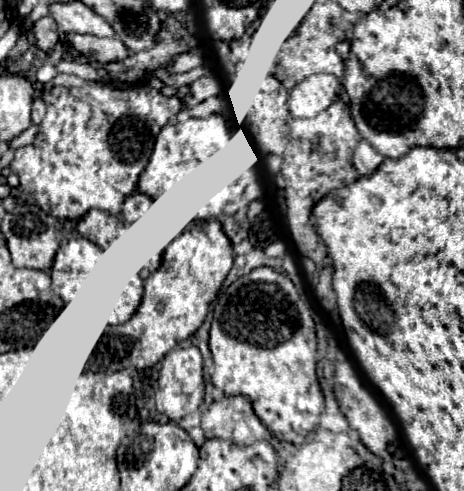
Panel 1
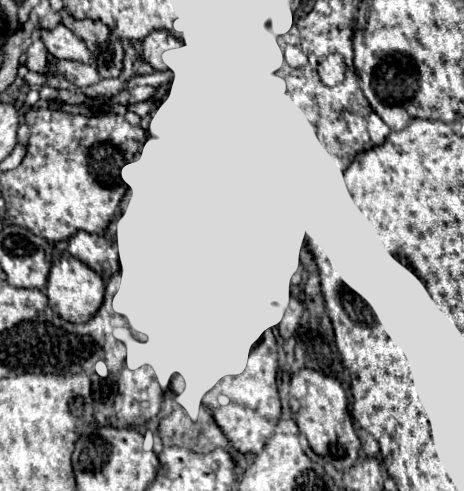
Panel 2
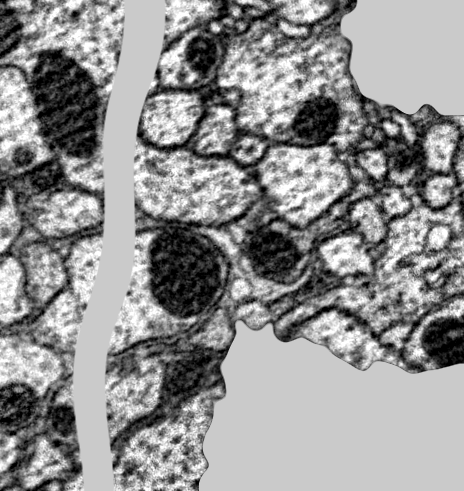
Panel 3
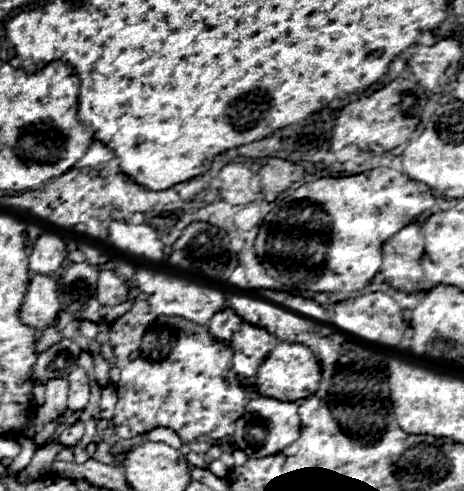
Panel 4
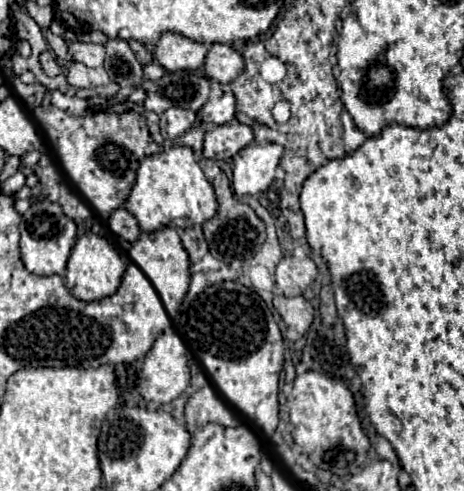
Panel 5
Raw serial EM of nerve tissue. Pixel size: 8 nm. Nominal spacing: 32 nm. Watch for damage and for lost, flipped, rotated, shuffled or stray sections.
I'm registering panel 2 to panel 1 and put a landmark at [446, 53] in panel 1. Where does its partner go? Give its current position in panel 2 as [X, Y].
[440, 31]

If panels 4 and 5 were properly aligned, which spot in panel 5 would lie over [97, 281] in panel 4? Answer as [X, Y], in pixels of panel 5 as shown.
[187, 108]

